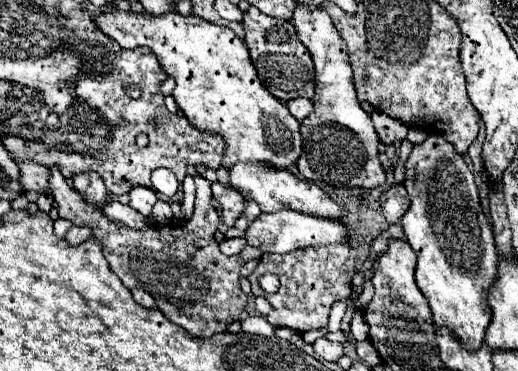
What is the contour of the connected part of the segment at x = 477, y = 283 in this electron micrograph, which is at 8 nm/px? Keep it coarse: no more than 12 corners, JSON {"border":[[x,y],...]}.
{"border":[[444,134],[413,146],[402,216],[434,324],[476,350],[492,226]]}

